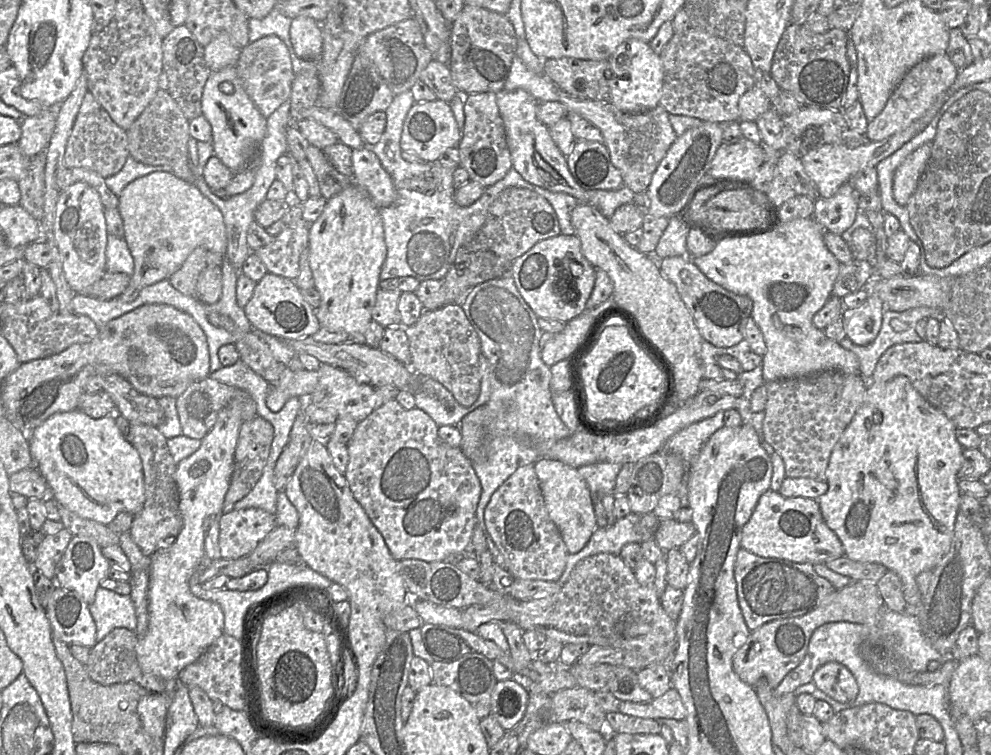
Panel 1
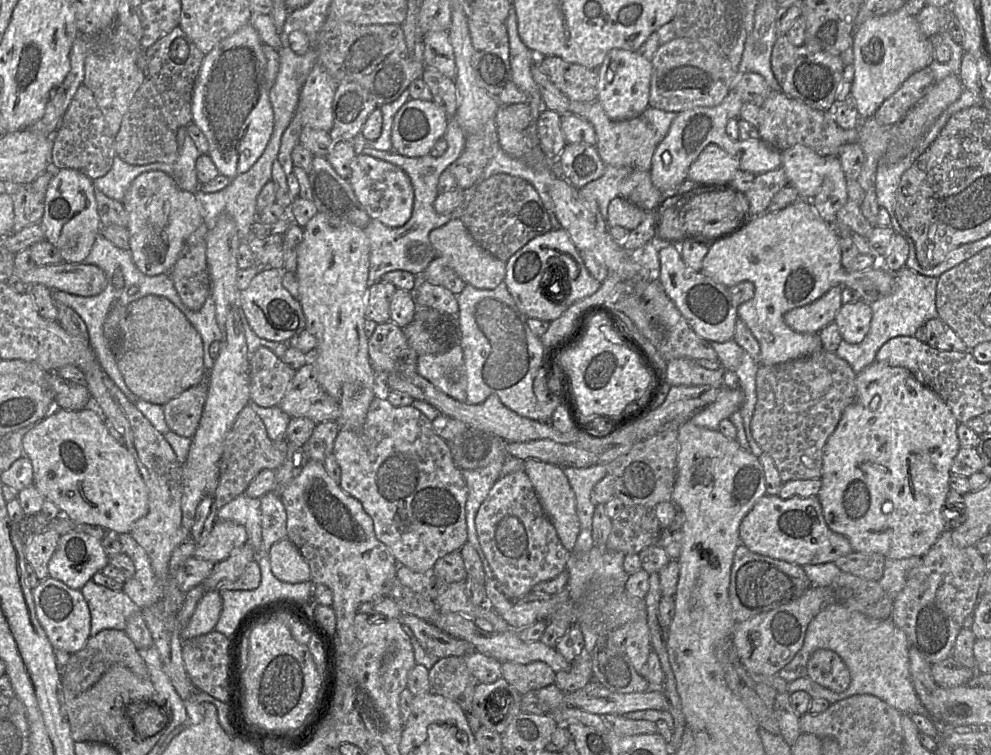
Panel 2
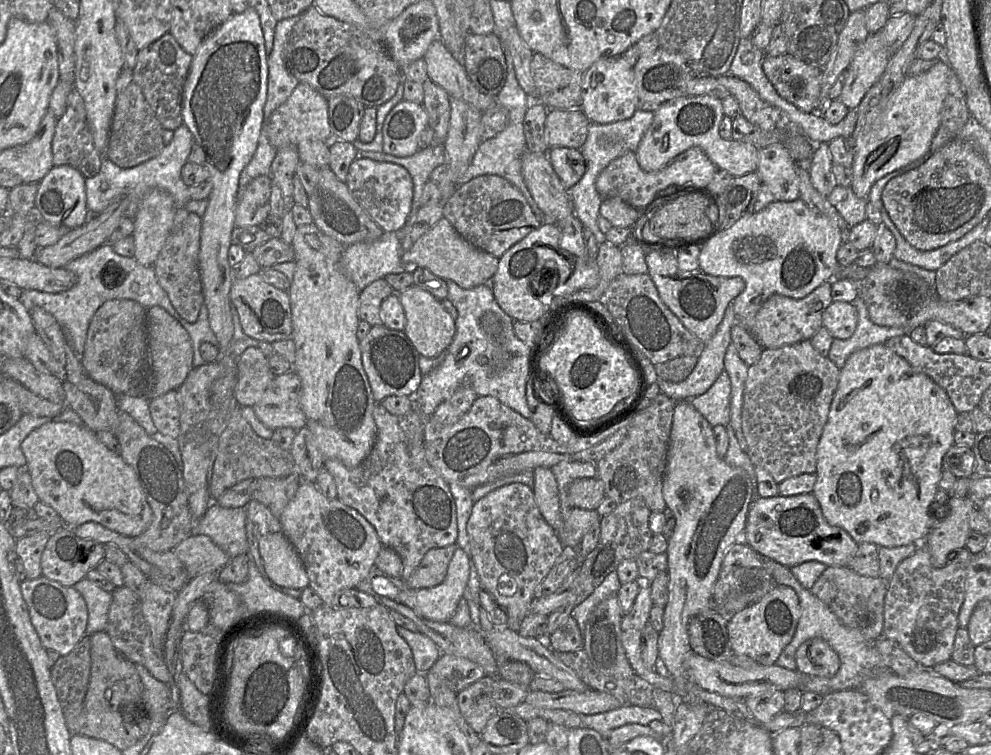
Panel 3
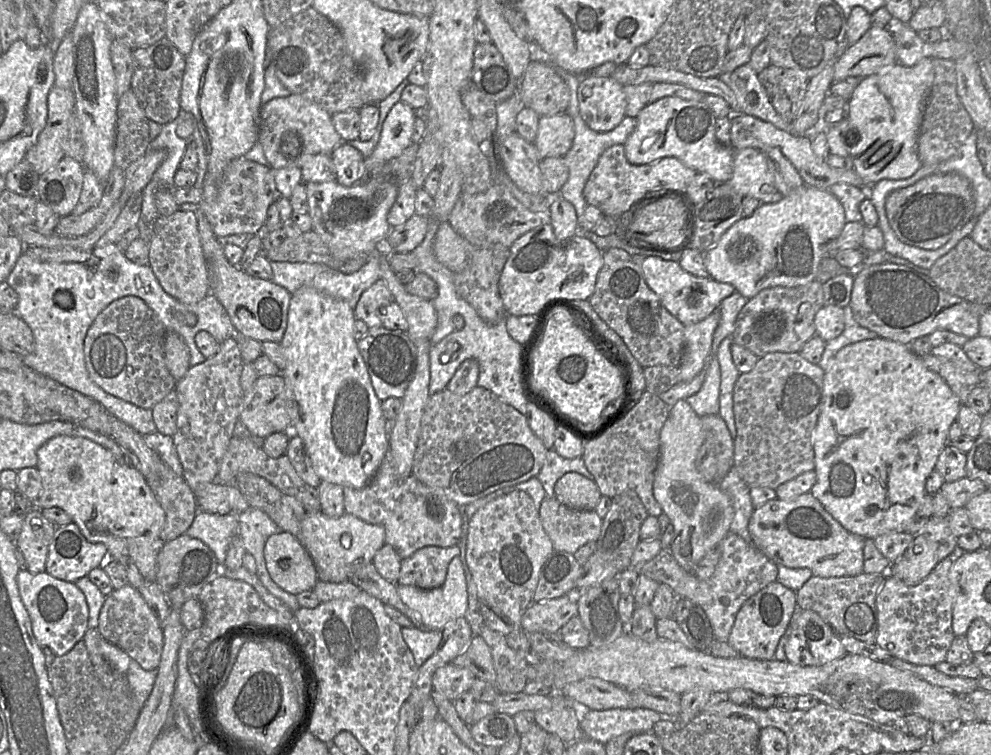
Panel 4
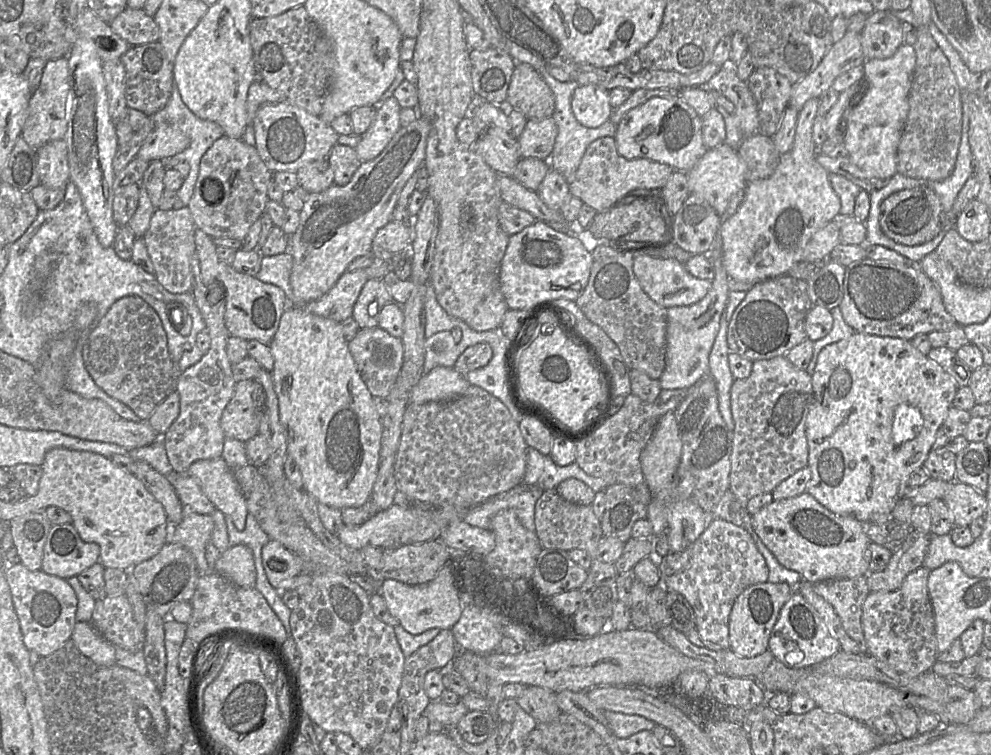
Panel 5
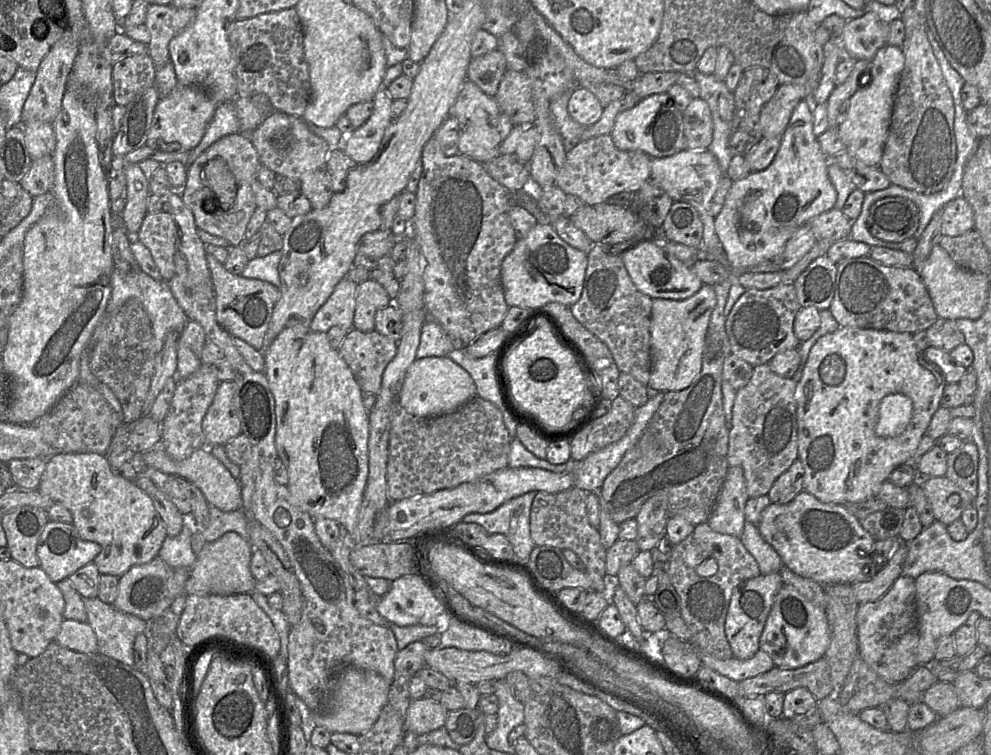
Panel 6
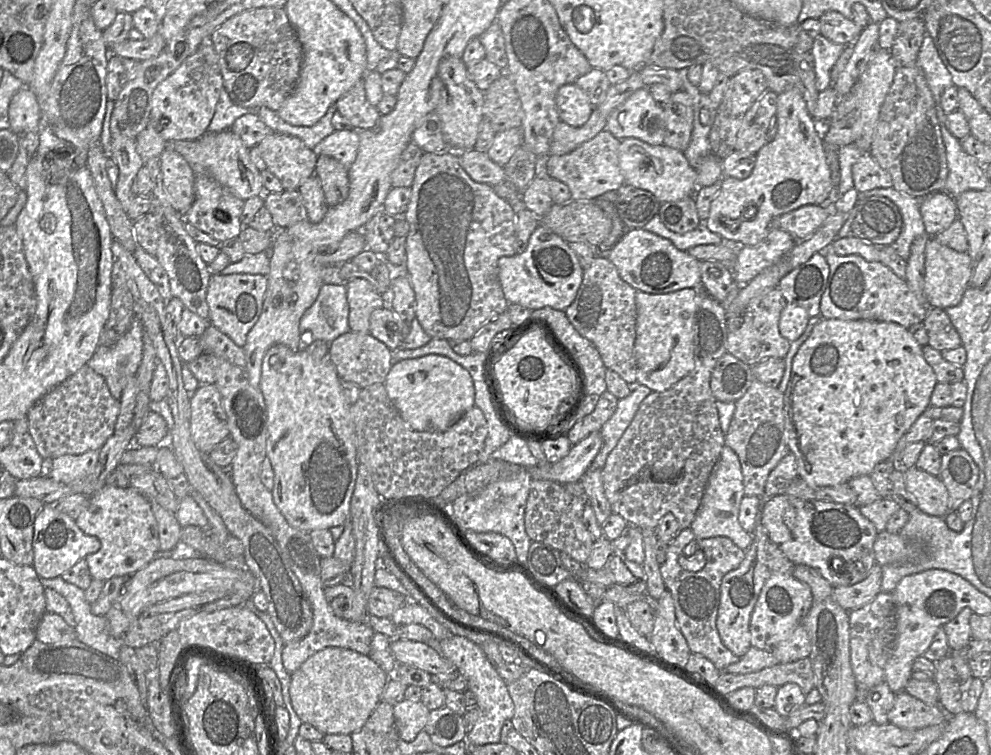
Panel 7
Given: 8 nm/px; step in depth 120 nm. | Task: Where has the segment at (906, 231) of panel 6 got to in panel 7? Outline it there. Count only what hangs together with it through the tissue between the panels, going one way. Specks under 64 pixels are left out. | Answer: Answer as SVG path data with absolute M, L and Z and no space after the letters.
M881 196L858 199L847 220L851 221L855 237L877 246L892 245L903 228L898 206Z

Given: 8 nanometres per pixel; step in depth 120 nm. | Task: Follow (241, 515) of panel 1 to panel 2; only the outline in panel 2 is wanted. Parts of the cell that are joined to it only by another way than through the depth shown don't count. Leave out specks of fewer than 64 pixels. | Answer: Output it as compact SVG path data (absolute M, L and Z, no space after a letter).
M217 520L207 538L196 543L194 557L216 564L227 559L235 549L247 542L248 534L244 526Z

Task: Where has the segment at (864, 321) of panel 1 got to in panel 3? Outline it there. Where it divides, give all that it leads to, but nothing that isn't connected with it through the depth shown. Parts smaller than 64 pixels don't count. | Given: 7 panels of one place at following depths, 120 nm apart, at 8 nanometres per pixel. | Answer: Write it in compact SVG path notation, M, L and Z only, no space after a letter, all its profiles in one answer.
M833 301L822 314L824 326L833 338L850 338L858 323L858 312L850 302Z

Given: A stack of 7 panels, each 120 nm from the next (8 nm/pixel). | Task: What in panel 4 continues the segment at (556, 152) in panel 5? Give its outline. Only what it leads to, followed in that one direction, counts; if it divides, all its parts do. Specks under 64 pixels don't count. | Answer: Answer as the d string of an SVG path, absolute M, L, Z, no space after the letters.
M561 70L559 74L565 80L570 89L570 102L566 113L572 117L575 127L575 137L572 146L570 150L563 156L569 169L569 176L565 184L560 189L560 194L564 199L569 201L574 206L578 216L578 225L581 225L582 230L588 231L583 226L584 211L587 206L587 202L583 195L584 186L588 180L590 173L595 168L600 155L612 145L624 145L627 138L633 132L637 124L637 119L636 117L630 117L626 115L624 119L619 123L619 125L617 125L612 130L599 132L591 129L582 118L579 111L577 92L580 85L580 78L565 70Z

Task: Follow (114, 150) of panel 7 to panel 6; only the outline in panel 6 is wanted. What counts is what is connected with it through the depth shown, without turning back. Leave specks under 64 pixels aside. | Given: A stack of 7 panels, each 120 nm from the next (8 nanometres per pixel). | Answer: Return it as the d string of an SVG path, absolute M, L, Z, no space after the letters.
M123 162L127 186L127 200L121 214L121 222L127 233L135 237L147 212L147 198L150 195L149 180L137 164Z

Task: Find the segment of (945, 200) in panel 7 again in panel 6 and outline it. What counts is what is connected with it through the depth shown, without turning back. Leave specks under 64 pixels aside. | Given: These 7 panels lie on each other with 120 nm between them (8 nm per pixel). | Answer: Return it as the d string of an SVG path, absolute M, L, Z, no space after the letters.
M958 196L942 208L941 232L944 236L960 236L974 229L974 213L971 205Z

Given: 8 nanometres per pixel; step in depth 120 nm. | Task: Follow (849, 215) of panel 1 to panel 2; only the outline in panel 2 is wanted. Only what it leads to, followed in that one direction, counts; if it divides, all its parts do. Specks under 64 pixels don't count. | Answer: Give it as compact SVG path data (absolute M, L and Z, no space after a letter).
M825 156L824 178L818 193L809 200L818 216L827 223L837 220L837 212L848 201L846 175L838 157Z

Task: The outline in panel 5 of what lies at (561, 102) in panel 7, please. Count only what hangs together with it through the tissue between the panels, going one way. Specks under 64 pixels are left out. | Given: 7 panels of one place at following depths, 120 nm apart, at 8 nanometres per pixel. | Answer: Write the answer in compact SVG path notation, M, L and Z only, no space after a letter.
M592 84L581 85L575 90L572 109L576 119L589 128L597 128L609 121L614 110L609 90Z

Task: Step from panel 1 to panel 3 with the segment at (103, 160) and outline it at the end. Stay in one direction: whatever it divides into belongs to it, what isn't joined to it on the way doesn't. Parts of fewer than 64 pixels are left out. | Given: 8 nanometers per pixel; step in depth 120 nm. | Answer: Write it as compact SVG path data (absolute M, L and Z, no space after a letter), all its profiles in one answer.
M73 88L68 95L65 112L56 123L52 151L53 166L69 165L77 169L85 178L95 176L100 170L104 155L94 145L85 102L77 89Z

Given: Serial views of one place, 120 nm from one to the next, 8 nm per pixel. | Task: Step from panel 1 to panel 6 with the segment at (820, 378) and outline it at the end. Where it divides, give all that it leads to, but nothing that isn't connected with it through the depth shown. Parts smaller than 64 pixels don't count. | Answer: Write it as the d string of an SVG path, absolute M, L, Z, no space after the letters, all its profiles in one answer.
M762 364L753 368L749 383L736 391L728 464L742 467L749 498L767 495L777 478L798 459L796 386L794 379L783 378Z

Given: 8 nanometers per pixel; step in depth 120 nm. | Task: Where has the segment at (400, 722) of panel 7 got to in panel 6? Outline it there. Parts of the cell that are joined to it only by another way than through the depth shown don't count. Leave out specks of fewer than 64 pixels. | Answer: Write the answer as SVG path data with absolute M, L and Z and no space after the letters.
M430 698L412 699L404 721L405 731L422 735L445 725L448 710Z

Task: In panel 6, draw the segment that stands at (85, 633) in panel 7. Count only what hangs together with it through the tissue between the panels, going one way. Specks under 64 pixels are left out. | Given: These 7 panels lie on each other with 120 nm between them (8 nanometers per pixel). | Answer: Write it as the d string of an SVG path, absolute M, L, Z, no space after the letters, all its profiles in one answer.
M97 597L83 600L87 613L86 622L96 635L98 652L134 667L134 640L144 632L146 621L121 612Z

